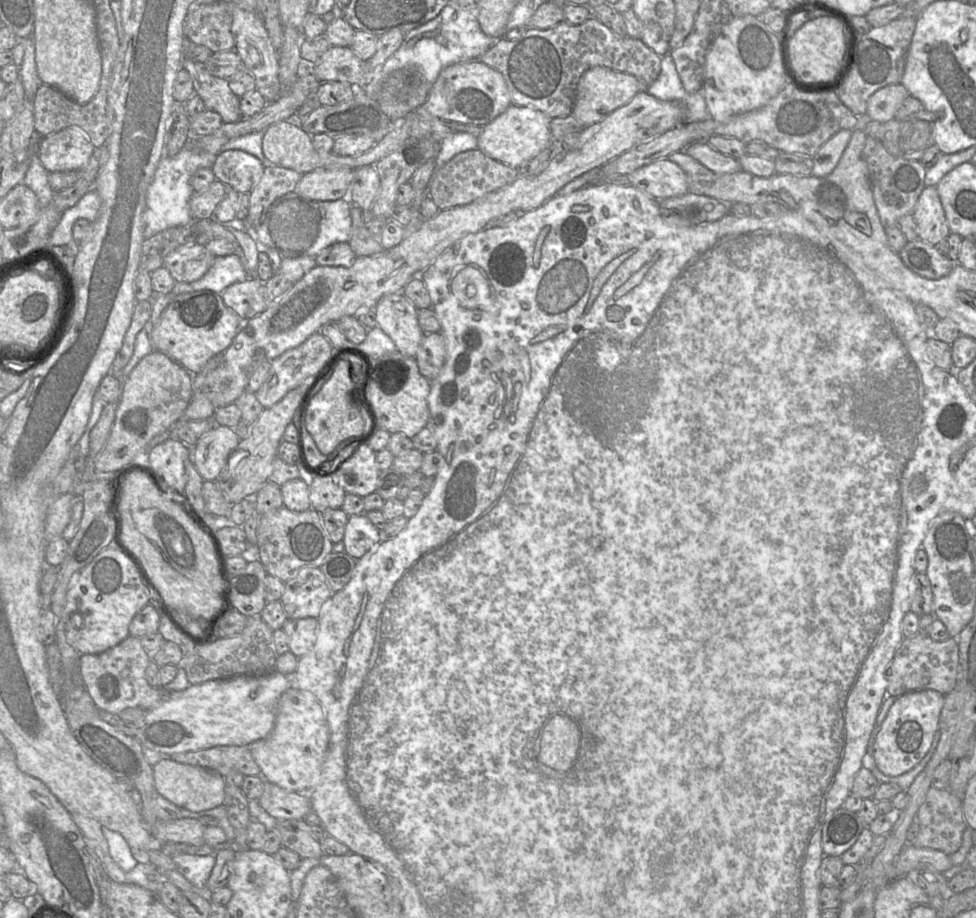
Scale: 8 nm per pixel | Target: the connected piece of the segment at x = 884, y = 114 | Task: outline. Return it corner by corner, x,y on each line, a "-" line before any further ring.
893,84
876,91
867,101
866,114
874,121
885,123
895,119
902,102
910,96
902,84

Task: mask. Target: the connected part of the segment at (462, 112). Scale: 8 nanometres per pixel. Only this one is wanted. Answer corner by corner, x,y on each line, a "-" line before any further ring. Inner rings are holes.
479,60
460,62
444,68
429,91
425,103
415,111
444,121
484,127
512,105
503,75

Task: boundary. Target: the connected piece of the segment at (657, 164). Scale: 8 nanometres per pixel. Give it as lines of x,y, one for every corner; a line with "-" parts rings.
659,159
629,174
630,185
656,200
681,196
689,192
687,175
669,159

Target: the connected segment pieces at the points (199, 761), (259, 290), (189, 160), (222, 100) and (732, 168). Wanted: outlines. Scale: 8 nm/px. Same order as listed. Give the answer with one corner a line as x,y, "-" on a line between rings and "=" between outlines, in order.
247,745
215,746
198,751
174,753
164,757
170,757
179,763
214,770
222,776
226,776
232,770
237,770
245,776
256,776
261,771
=
249,278
228,286
222,293
224,304
242,320
249,320
267,309
264,282
=
192,140
174,156
163,156
154,174
146,194
146,207
143,213
144,238
148,239
160,231
171,227
187,226
194,220
190,211
190,199
194,191
190,186
190,178
200,168
211,168
215,154
197,150
=
185,48
181,67
189,73
194,91
204,102
206,109
217,112
223,123
235,123
243,118
240,98
233,94
228,80
212,75
204,63
185,56
=
707,141
694,142
684,151
715,173
730,174
743,171
738,159
717,151

